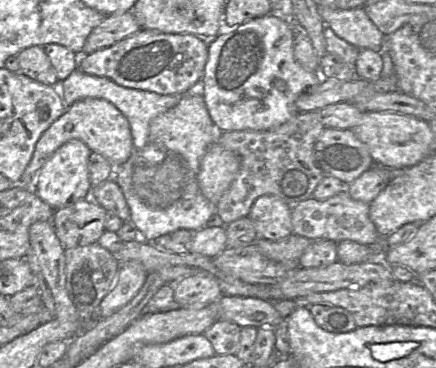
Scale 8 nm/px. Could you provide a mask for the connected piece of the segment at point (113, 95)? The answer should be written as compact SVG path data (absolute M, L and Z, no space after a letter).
M76 68L61 81L59 96L66 108L85 98L105 99L128 119L134 151L124 163L114 167L112 178L122 190L130 209L130 223L139 231L141 239L151 243L178 229L198 231L206 227L210 216L217 214L216 204L202 194L197 181L200 162L208 148L217 142L220 132L207 111L200 84L193 91L183 94L158 94L123 87L107 77L86 74Z

